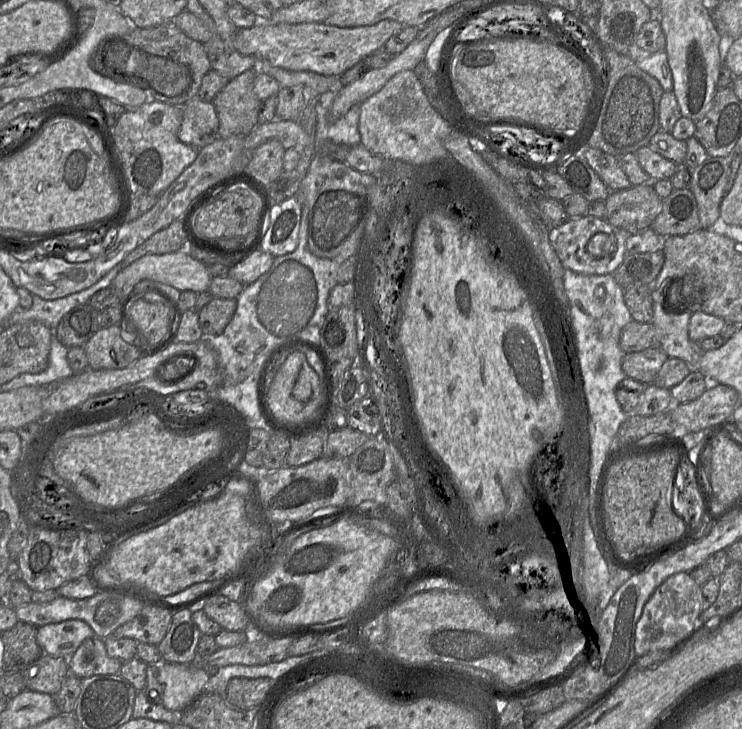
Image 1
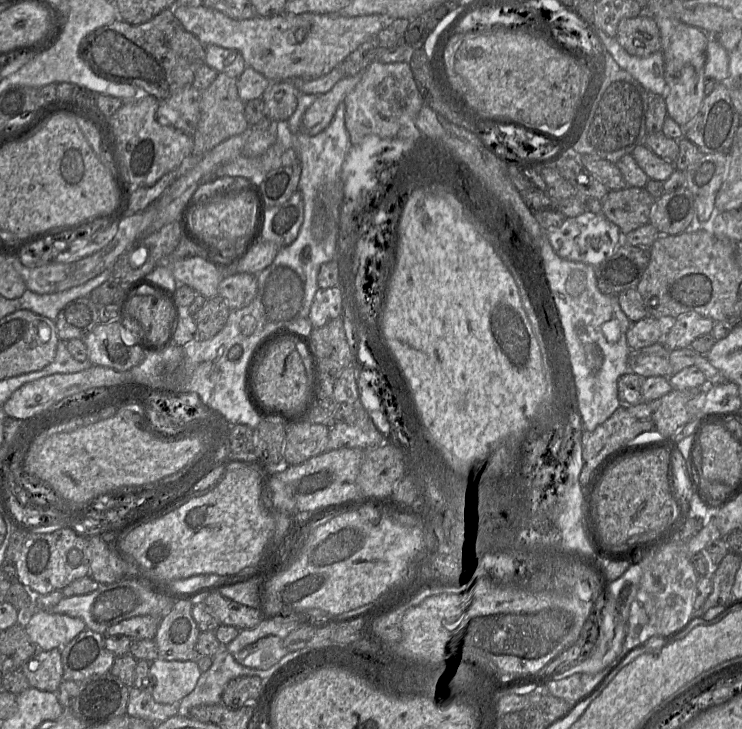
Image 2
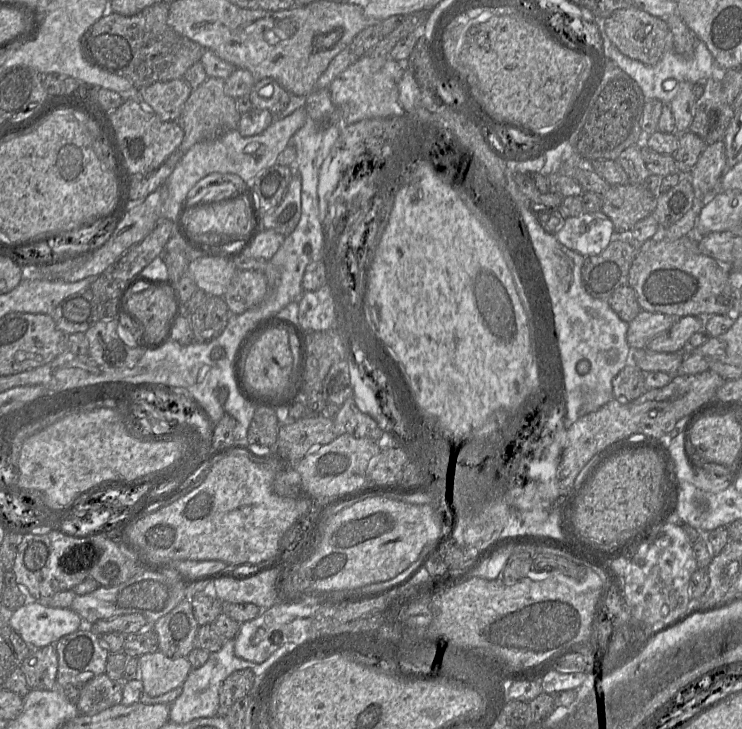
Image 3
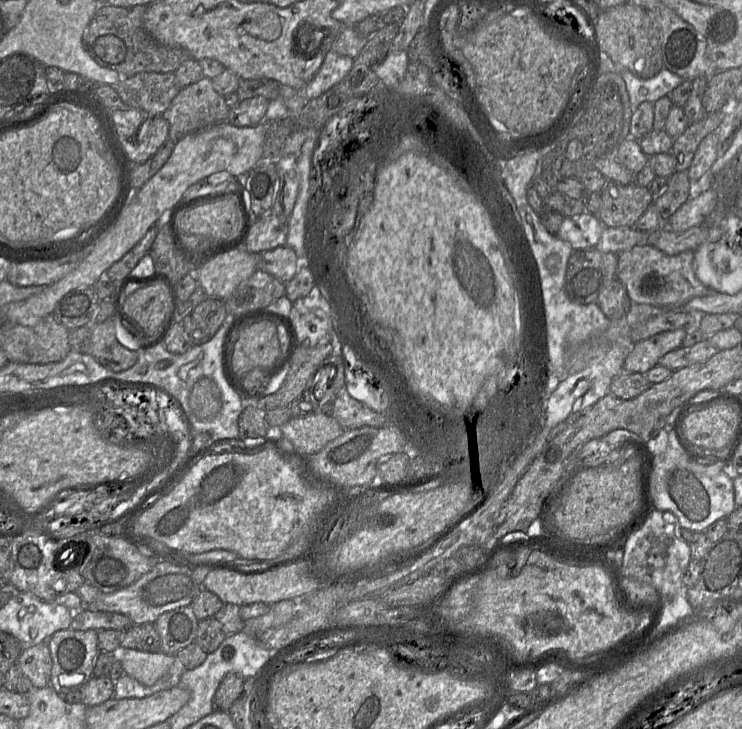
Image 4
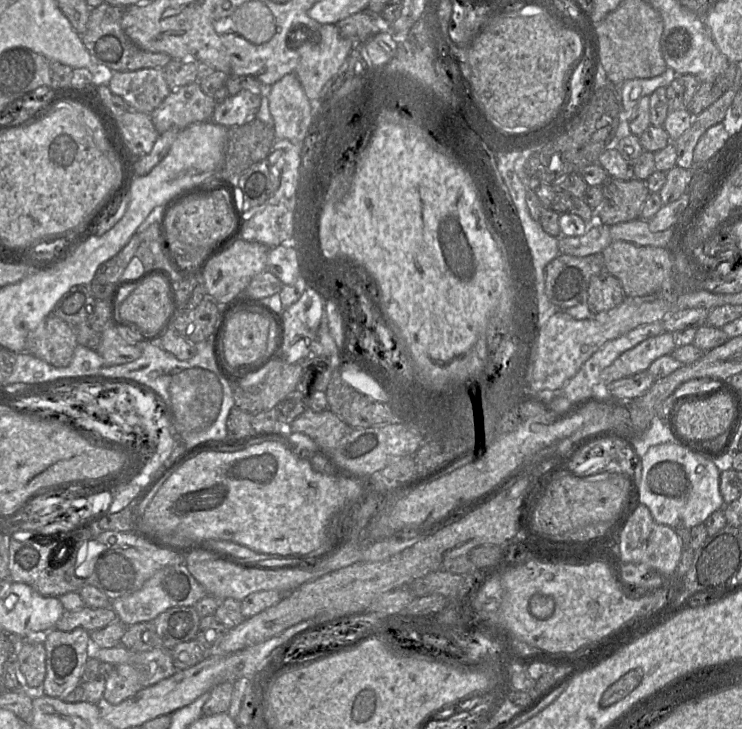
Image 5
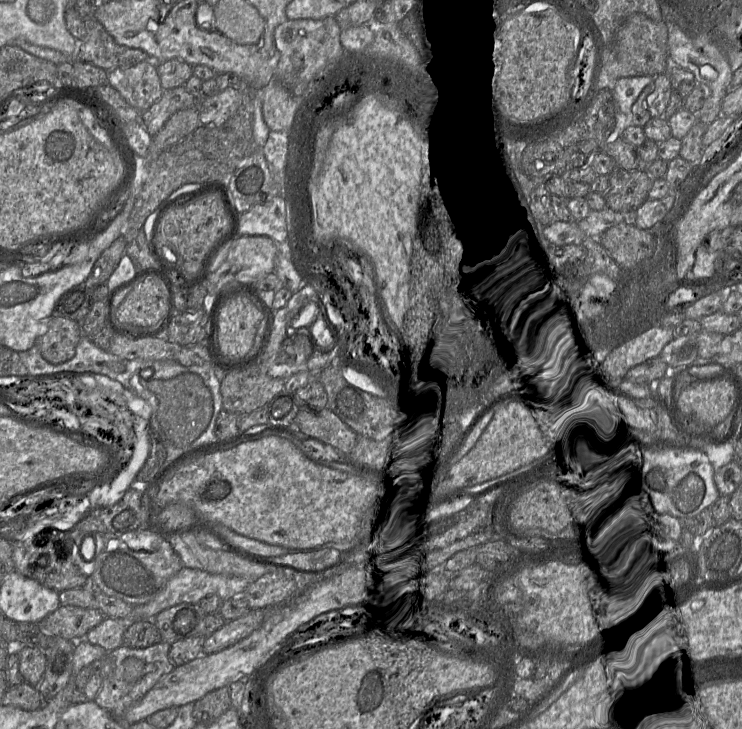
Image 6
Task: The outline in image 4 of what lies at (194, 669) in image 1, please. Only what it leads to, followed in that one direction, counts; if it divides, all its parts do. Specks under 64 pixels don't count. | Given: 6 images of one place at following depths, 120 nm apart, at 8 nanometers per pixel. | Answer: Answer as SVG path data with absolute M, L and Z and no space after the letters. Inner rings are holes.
M119 646L111 652L119 661L125 674L145 686L155 684L175 661L174 655L159 652L144 652Z

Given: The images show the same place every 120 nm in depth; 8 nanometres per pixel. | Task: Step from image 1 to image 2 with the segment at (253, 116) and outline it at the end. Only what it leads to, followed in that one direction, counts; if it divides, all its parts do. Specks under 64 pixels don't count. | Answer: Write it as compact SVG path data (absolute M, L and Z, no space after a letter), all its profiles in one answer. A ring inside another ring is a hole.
M218 73L212 84L201 92L200 119L193 134L192 155L195 156L204 156L221 142L243 133L249 127L244 114L246 102L239 96L237 78Z

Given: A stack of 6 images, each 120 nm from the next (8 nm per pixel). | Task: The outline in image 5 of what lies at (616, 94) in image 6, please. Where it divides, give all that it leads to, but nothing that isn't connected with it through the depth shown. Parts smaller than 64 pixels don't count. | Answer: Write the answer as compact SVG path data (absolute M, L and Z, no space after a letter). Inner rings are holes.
M668 68L662 75L648 79L632 79L621 84L621 122L607 149L616 149L622 138L631 135L629 116L641 98L650 96L659 87L667 87L672 79L673 73Z

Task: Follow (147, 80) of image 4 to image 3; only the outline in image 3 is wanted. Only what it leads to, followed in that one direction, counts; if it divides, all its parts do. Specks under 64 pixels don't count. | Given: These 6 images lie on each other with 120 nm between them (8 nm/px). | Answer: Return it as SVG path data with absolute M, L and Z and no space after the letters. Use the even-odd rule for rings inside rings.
M184 78L155 82L151 85L138 89L140 101L143 101L145 104L151 107L164 121L178 121L191 92L192 87Z

